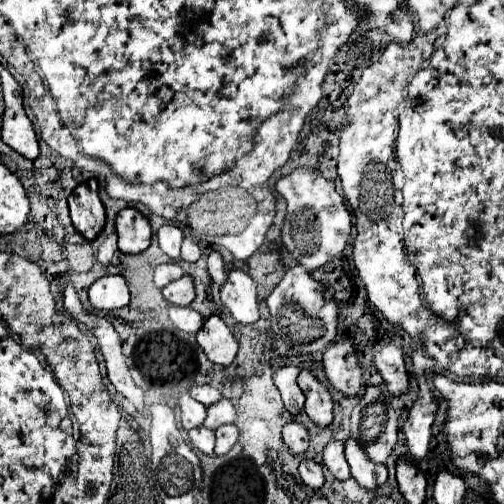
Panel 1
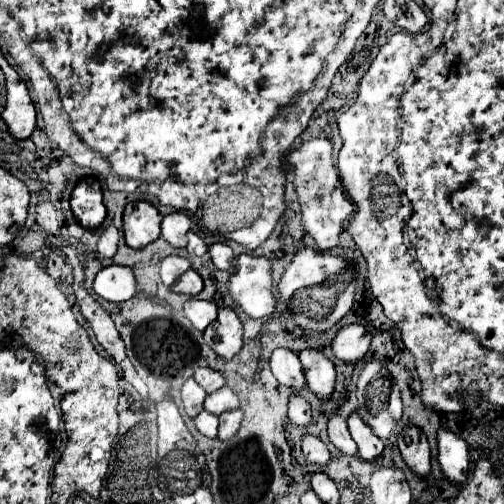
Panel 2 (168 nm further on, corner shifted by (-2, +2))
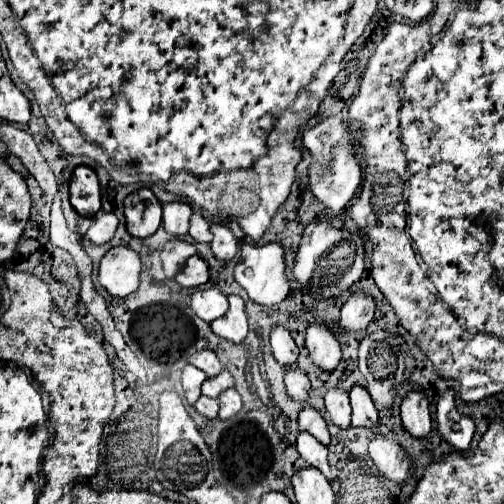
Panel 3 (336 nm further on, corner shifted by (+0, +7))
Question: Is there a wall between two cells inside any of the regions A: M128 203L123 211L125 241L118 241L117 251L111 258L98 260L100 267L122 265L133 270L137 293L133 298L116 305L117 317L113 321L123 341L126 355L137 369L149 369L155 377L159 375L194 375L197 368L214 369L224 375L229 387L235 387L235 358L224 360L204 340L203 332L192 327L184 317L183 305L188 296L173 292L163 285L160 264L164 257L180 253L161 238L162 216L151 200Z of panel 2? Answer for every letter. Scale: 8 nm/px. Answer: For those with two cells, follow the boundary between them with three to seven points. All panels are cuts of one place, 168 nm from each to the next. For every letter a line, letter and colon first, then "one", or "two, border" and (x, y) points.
A: two, border (160, 237), (141, 248), (133, 248), (124, 241)

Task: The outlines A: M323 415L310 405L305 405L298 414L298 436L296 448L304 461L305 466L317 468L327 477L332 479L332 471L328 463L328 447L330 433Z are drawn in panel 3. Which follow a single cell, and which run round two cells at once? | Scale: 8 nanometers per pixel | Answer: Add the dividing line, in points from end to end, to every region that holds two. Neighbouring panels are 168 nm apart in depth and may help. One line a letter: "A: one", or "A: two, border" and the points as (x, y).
A: two, border (299, 431), (309, 431), (326, 445)

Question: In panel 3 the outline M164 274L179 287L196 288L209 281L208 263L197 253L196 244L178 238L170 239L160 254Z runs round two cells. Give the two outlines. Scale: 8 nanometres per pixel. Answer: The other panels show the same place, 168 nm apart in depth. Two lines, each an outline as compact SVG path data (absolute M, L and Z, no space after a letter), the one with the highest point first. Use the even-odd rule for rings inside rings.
M178 238L170 239L160 254L164 274L167 278L174 279L177 272L185 266L187 259L197 253L196 244L185 242Z
M199 253L187 259L187 262L181 271L177 272L174 281L179 287L196 288L209 281L210 269L208 263Z

